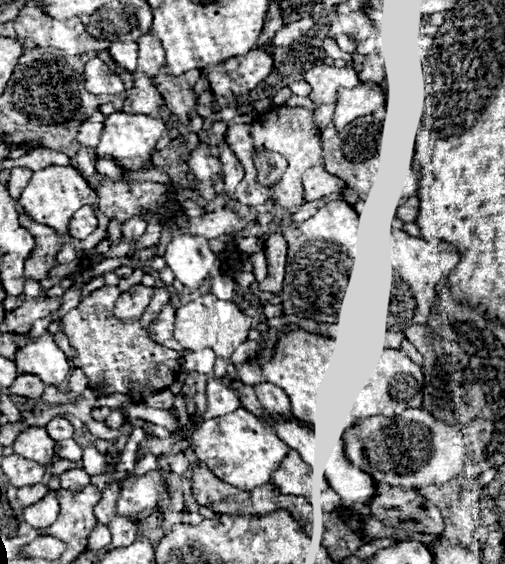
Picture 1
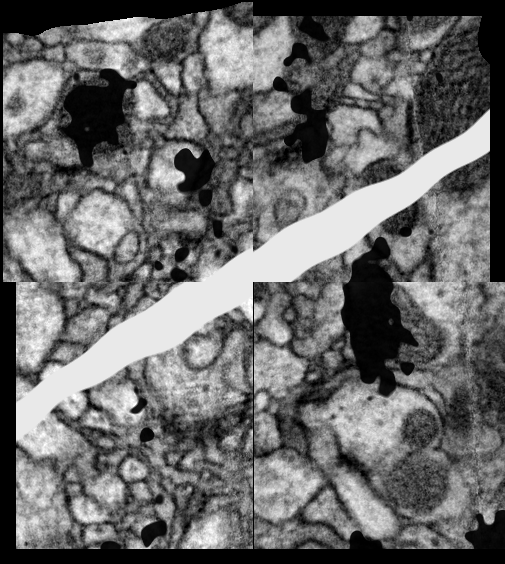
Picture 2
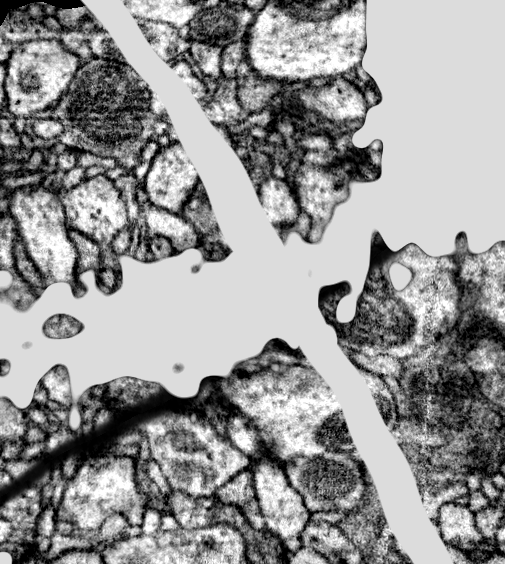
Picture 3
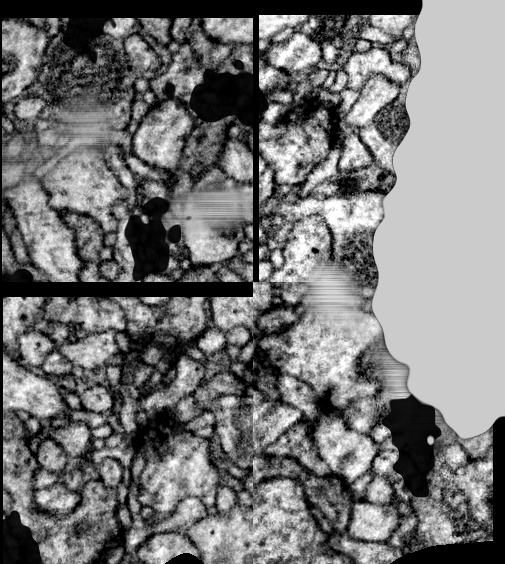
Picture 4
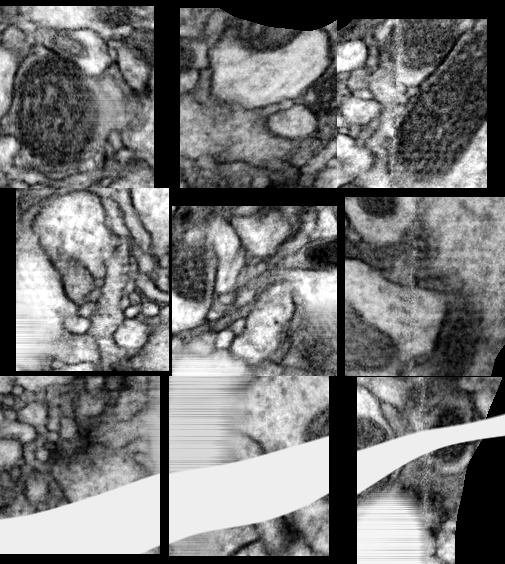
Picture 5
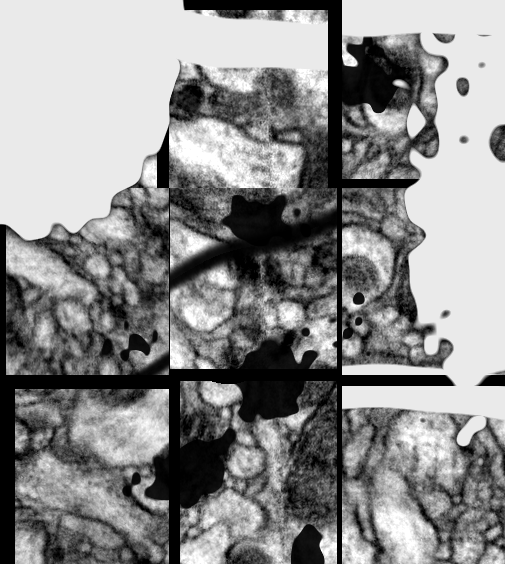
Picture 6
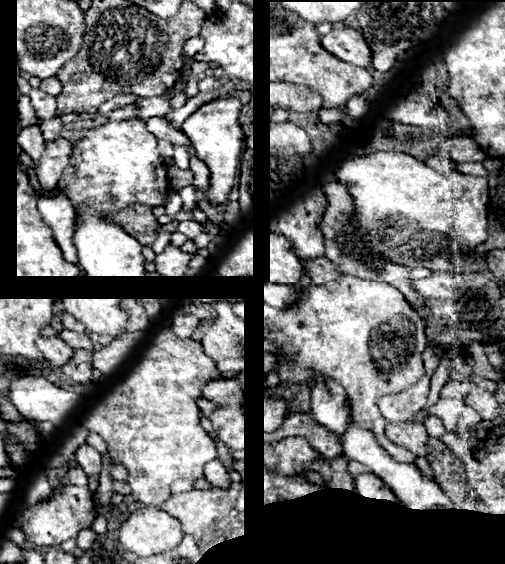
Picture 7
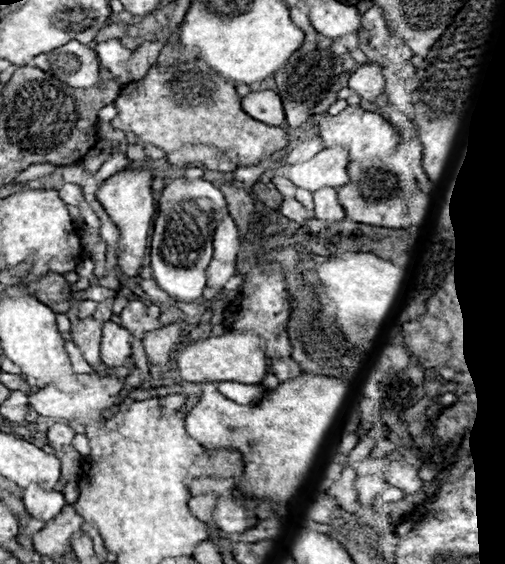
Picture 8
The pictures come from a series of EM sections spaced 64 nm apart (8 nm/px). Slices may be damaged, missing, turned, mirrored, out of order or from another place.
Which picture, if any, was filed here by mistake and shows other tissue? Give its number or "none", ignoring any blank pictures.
none

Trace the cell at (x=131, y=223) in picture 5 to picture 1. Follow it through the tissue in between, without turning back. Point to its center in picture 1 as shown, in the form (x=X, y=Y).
(x=133, y=231)

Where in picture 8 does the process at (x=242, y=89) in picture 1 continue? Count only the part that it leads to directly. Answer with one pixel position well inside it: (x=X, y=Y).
(x=265, y=106)

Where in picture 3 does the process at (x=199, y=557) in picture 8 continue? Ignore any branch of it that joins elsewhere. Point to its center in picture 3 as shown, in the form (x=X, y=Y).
(x=152, y=524)

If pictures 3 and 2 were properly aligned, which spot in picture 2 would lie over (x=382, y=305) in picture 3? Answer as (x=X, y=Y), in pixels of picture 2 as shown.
(x=414, y=326)

